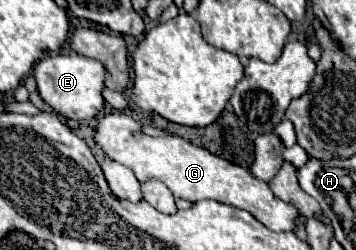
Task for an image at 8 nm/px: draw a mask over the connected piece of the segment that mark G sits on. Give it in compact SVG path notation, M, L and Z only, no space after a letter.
M113 112L105 114L99 120L99 126L95 130L95 142L101 144L101 148L111 160L131 168L139 182L157 178L173 192L175 198L185 198L191 202L203 198L219 200L223 204L251 212L261 224L265 224L273 232L295 230L295 220L299 216L297 206L277 198L267 182L251 176L251 170L217 156L207 148L195 146L181 136L175 134L165 134L159 138L147 136L139 130L139 122L135 122L131 116L123 112Z

